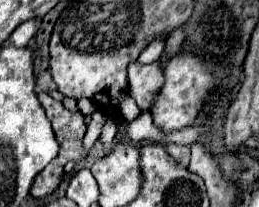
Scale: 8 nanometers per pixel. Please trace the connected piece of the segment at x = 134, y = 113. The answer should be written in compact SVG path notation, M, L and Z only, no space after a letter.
M126 95L122 100L120 111L127 122L134 120L141 112L140 108L136 105L134 99L130 95Z

